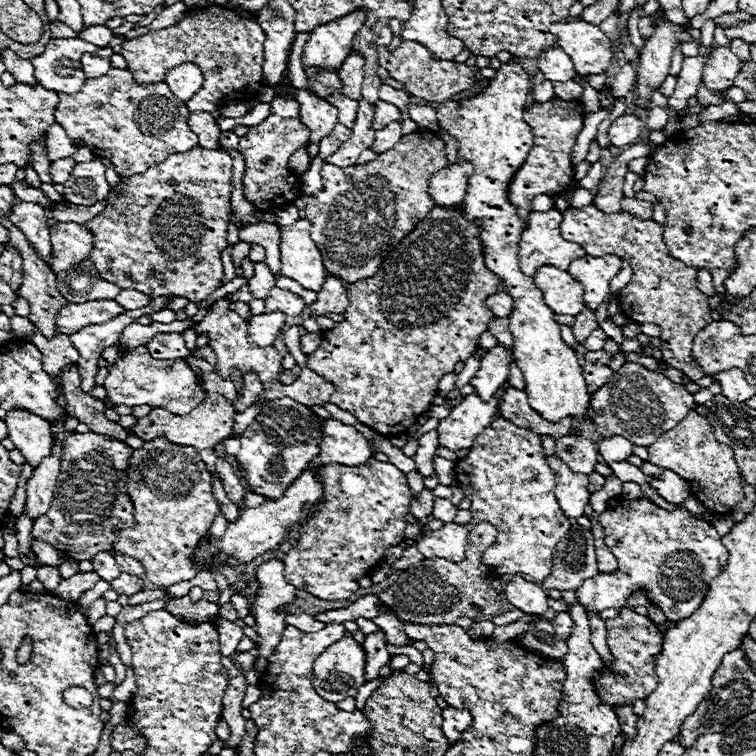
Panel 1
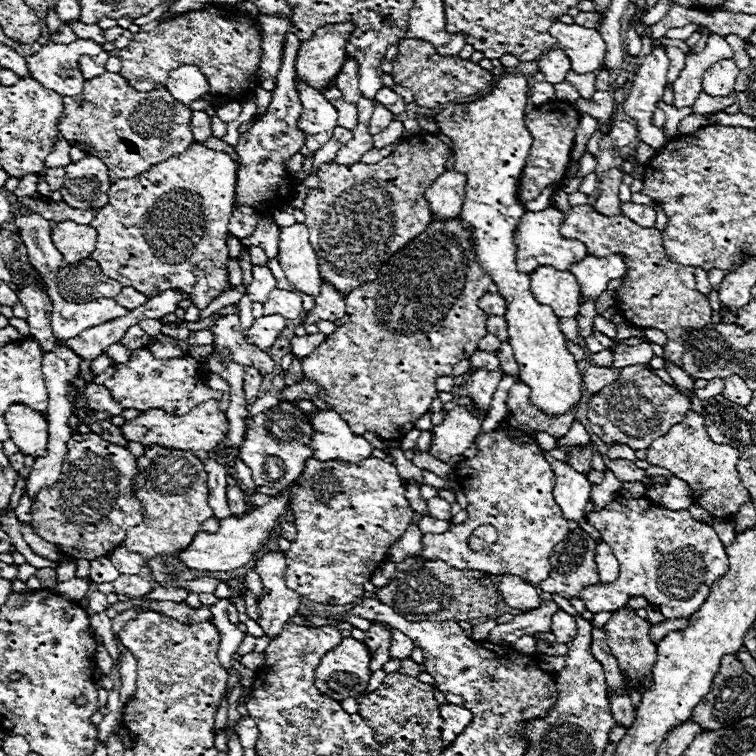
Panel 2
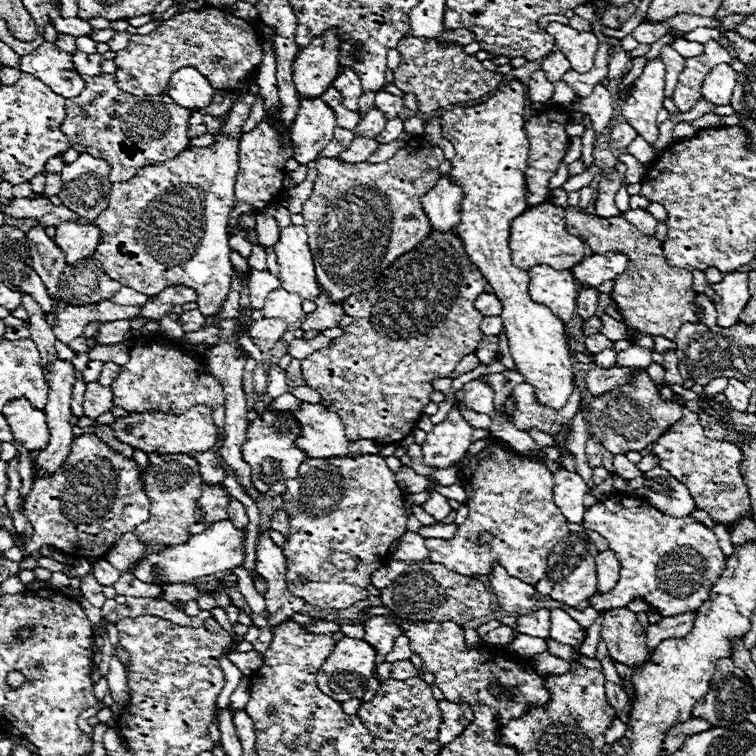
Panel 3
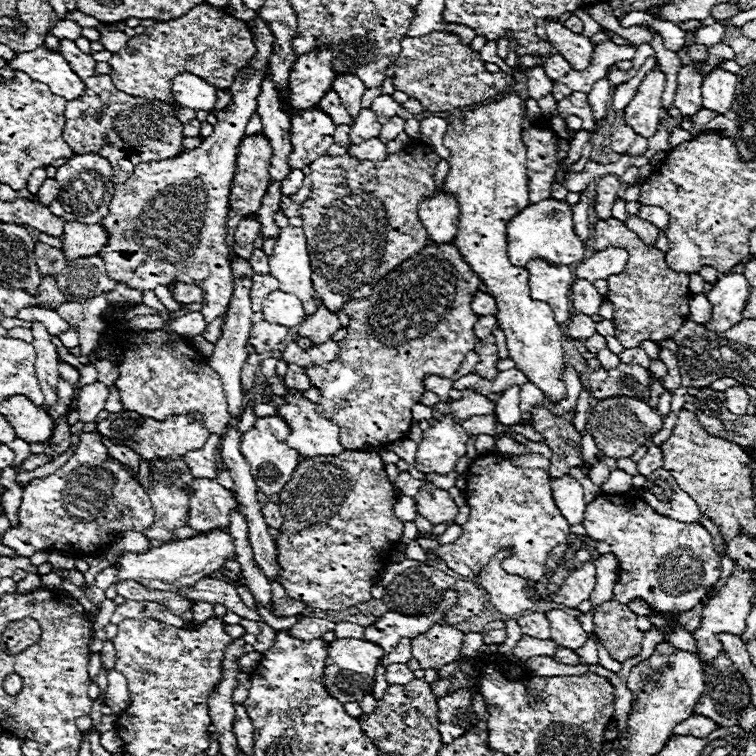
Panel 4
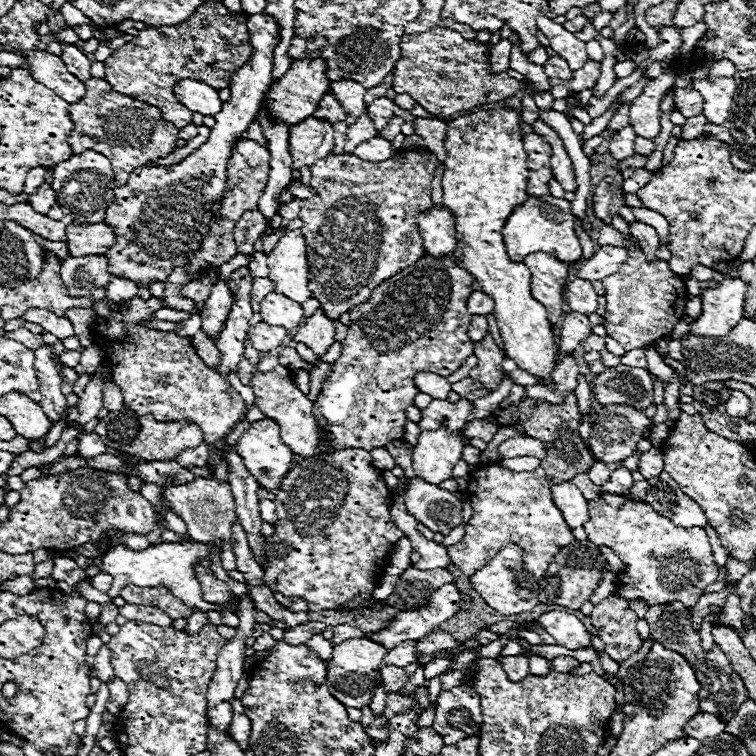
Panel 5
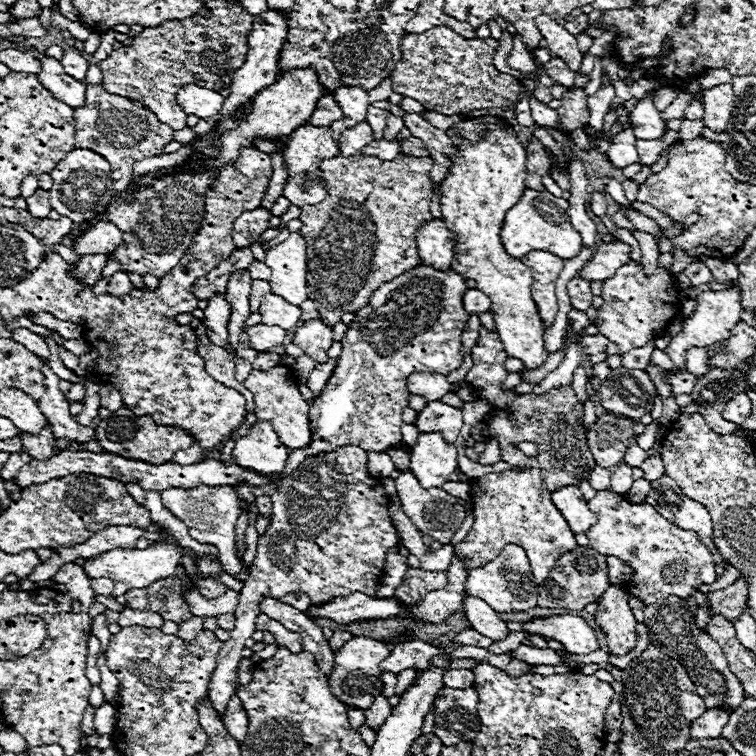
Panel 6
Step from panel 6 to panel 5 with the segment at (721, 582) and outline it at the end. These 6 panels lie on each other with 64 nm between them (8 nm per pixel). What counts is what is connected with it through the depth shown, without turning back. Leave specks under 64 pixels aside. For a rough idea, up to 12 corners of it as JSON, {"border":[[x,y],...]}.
{"border":[[728,556],[725,580],[728,584],[739,581],[752,569],[749,563]]}

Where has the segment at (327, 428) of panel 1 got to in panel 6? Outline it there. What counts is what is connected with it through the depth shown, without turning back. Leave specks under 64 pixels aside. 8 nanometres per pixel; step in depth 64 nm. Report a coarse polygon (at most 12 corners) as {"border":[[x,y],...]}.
{"border":[[252,370],[244,386],[284,446],[312,442],[308,410],[290,370]]}

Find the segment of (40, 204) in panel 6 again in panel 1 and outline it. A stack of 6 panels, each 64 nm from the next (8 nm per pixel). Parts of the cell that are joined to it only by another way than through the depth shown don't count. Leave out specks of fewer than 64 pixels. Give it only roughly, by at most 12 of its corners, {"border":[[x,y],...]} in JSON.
{"border":[[58,158],[50,166],[54,184],[66,182],[76,166],[74,158]]}

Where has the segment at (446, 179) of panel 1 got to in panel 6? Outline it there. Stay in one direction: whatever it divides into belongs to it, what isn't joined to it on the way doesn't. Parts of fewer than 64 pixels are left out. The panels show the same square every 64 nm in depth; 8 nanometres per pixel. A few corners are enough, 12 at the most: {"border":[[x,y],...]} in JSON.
{"border":[[444,220],[416,232],[420,262],[450,268],[454,232]]}

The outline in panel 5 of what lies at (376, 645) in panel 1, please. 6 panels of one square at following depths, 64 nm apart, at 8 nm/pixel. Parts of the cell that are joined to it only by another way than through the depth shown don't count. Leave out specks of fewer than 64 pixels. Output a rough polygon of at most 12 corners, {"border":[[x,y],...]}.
{"border":[[456,584],[432,592],[428,606],[396,614],[366,636],[392,650],[420,640],[460,606]]}

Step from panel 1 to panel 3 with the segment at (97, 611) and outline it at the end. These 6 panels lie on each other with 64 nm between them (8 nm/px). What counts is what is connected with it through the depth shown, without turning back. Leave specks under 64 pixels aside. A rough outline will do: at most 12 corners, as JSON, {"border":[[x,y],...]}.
{"border":[[92,574],[82,578],[82,594],[96,608],[106,596]]}

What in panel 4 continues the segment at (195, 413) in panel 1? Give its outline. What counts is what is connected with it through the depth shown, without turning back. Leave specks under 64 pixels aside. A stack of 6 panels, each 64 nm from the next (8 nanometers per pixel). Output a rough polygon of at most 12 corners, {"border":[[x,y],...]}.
{"border":[[130,410],[96,430],[146,460],[178,458],[210,438],[198,414]]}

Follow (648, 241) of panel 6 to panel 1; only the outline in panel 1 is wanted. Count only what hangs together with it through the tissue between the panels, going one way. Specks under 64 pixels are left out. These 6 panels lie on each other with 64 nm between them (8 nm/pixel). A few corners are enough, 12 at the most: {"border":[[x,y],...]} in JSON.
{"border":[[622,196],[622,210],[640,218],[652,218],[652,204]]}

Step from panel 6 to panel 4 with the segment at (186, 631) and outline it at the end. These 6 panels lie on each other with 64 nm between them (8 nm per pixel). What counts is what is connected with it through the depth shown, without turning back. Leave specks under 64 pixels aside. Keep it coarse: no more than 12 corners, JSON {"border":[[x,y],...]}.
{"border":[[204,600],[192,604],[194,622],[214,616],[214,604]]}

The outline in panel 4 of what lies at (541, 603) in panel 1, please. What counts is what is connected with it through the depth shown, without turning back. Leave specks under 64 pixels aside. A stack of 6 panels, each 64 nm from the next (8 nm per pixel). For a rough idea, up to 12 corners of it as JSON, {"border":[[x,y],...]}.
{"border":[[498,552],[478,574],[488,600],[506,616],[532,610],[534,582],[502,570]]}

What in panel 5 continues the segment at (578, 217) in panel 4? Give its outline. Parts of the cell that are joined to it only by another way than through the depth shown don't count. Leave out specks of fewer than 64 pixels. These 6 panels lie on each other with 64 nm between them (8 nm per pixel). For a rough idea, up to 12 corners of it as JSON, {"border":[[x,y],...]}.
{"border":[[576,218],[578,240],[582,242],[582,260],[588,260],[596,244],[584,232],[582,222]]}

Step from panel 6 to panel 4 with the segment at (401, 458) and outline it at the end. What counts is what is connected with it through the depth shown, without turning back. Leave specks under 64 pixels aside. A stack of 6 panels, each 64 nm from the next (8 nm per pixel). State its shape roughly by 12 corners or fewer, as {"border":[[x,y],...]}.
{"border":[[412,440],[394,442],[388,450],[410,464],[414,478],[424,478],[416,468],[418,444]]}

